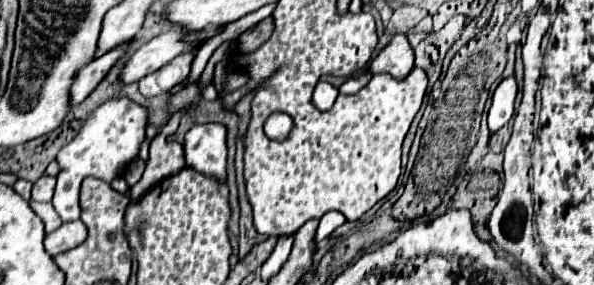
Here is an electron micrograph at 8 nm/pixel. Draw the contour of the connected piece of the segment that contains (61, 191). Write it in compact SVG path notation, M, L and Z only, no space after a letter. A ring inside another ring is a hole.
M112 97L110 101L96 107L90 113L90 117L86 119L86 123L80 127L80 131L74 135L74 139L66 147L60 149L60 153L56 157L56 161L60 165L60 173L58 173L58 183L56 183L52 205L64 223L80 219L78 193L80 193L80 183L84 177L98 177L98 179L110 183L114 177L122 175L126 165L132 161L124 175L128 189L140 181L146 163L136 157L138 157L140 143L146 137L146 133L144 133L146 123L148 123L146 119L148 119L146 109L142 109L128 97Z

